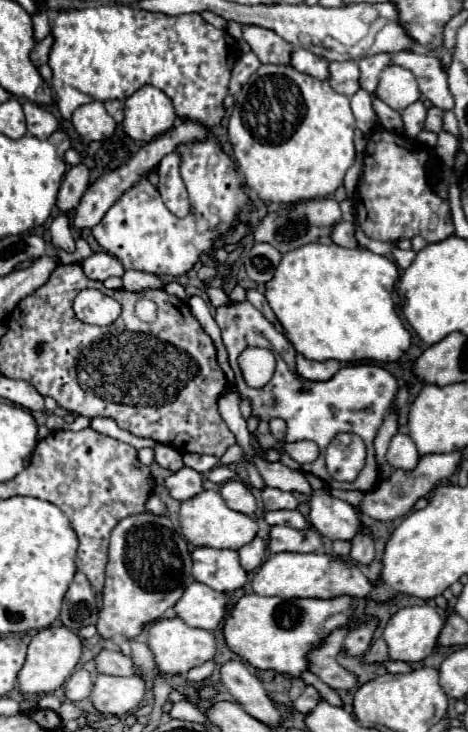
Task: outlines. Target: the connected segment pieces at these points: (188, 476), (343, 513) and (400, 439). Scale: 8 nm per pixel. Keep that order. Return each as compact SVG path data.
M181 468L179 472L173 472L169 478L163 480L165 488L169 490L171 498L175 500L189 500L191 496L197 496L203 490L201 474L193 468Z
M327 488L313 490L309 500L307 522L325 538L351 540L355 532L369 532L361 522L351 504L333 498Z
M395 434L391 438L389 450L387 450L387 462L393 468L401 468L401 470L415 468L415 464L419 462L419 454L417 454L415 442L405 434Z

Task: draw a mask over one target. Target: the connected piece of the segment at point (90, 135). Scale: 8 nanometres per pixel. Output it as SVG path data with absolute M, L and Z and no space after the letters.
M89 102L79 106L73 112L71 118L75 130L79 132L83 142L95 142L95 140L107 140L113 136L117 122L111 120L111 116L107 114L103 102Z

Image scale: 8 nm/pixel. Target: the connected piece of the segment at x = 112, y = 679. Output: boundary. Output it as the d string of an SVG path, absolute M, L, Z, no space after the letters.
M97 676L91 700L103 714L127 714L139 706L145 696L145 680L133 676Z

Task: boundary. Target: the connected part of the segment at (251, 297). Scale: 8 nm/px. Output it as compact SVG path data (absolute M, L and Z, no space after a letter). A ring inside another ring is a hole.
M247 290L247 300L249 300L259 312L263 312L263 316L267 316L267 320L271 320L279 332L283 332L281 324L275 320L275 314L271 312L271 308L269 308L269 304L267 304L267 300L265 300L265 296L263 296L261 292L257 292L257 290Z

